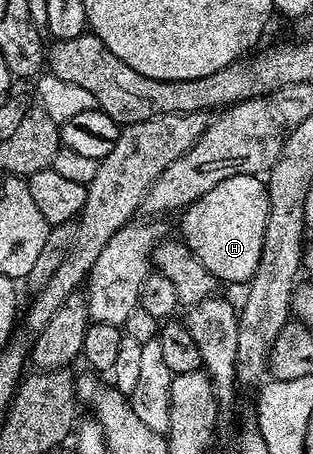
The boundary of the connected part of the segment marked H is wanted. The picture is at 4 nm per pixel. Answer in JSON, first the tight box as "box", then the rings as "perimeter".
{"box":[180,175,269,284],"perimeter":[[[258,175],[231,176],[231,180],[215,184],[211,192],[203,192],[199,200],[185,207],[180,215],[180,237],[218,283],[247,284],[259,268],[268,211],[269,194],[265,190],[265,182]]]}

